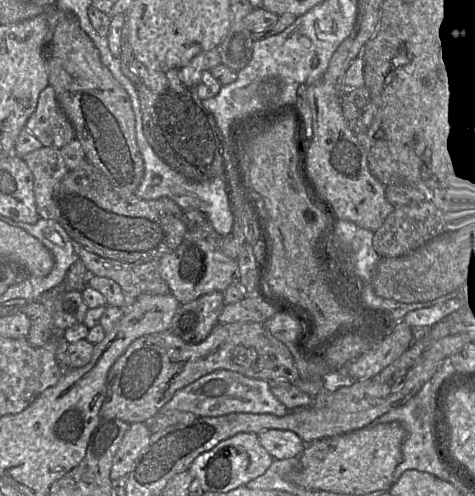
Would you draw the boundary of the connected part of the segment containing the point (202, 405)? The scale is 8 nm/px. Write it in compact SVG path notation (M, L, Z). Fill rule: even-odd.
M225 369L213 371L176 391L159 412L171 415L173 411L190 412L197 417L218 417L230 413L269 413L283 417L289 412L272 394L268 381L249 378Z

